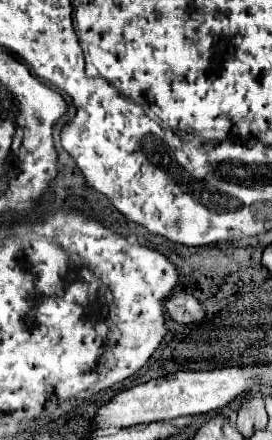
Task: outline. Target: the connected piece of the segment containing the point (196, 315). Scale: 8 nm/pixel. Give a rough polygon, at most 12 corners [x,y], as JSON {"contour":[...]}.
{"contour":[[175,293],[167,313],[183,325],[197,323],[205,309],[189,293]]}

